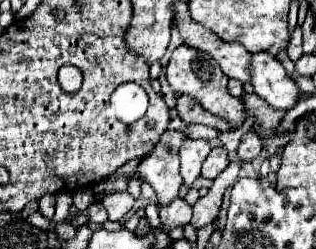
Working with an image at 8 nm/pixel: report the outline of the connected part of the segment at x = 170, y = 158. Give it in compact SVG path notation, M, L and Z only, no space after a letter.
M166 131L154 151L146 155L138 167L138 175L156 191L158 205L168 205L178 197L178 187L182 185L178 149L184 137L182 131Z

